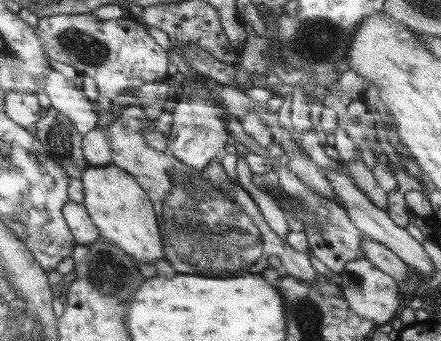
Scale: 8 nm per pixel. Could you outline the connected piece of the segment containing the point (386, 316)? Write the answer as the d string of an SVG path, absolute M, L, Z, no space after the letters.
M365 257L346 262L345 268L338 273L338 285L345 295L346 302L355 314L378 322L380 325L389 323L399 310L399 293L397 282L386 272L379 270Z

